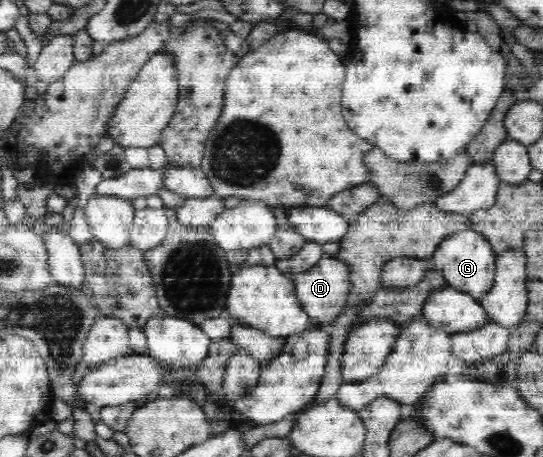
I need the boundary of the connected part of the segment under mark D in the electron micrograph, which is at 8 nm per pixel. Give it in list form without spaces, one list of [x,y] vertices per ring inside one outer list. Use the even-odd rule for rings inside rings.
[[[335,256],[321,257],[309,270],[296,275],[293,283],[300,306],[314,323],[331,324],[346,309],[348,292],[351,291],[349,267]]]

